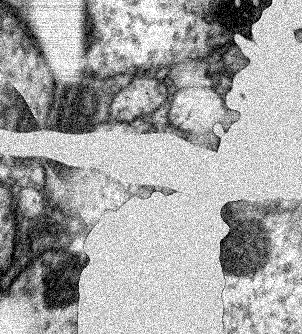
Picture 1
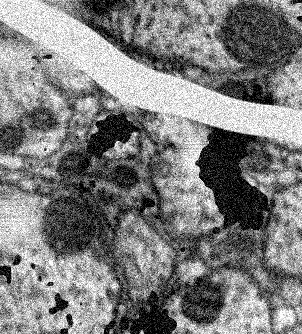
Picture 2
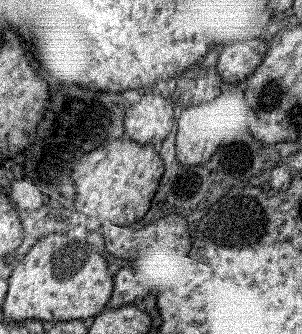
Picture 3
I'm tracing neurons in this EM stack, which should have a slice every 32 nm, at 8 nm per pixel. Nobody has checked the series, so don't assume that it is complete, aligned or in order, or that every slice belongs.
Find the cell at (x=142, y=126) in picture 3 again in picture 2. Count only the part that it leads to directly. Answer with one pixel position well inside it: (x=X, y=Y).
(x=164, y=124)

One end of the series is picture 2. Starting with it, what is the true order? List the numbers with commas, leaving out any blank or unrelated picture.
2, 1, 3

